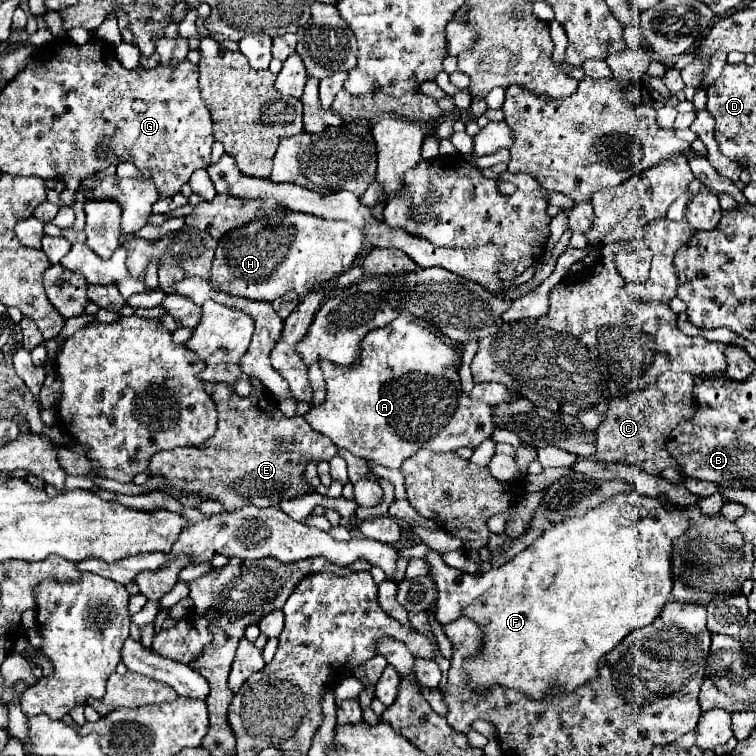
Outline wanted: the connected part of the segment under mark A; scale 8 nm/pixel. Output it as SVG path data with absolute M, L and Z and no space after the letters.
M400 315L390 325L374 329L364 337L362 361L358 365L334 365L332 361L320 361L328 395L324 405L310 409L304 419L314 431L332 439L338 447L348 449L356 457L372 459L374 463L390 469L402 467L404 459L412 457L420 449L476 449L494 431L492 413L490 405L474 401L462 391L458 365L454 365L454 361L456 351L444 341L442 333L410 315Z

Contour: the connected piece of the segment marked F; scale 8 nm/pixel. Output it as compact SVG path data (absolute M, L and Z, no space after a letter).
M620 493L620 495L614 495L612 499L606 499L602 505L590 509L584 517L572 517L572 519L562 521L560 525L554 525L552 529L548 529L548 533L538 537L538 541L534 541L528 549L518 553L512 561L504 563L498 569L490 569L488 573L482 573L482 575L468 575L468 573L462 573L458 569L452 569L442 561L440 553L430 551L426 555L426 561L432 565L432 579L438 585L436 619L444 625L448 621L454 621L454 619L466 615L466 617L474 619L478 625L482 625L482 631L484 631L484 651L482 651L482 655L476 657L476 659L466 661L466 671L470 675L470 687L476 693L484 693L492 685L506 685L506 687L512 687L516 691L526 693L532 699L540 699L542 695L546 695L548 691L554 689L554 683L562 685L568 691L572 691L572 689L580 687L582 683L596 679L598 677L598 661L600 661L602 655L612 651L624 639L624 635L628 635L630 631L646 627L646 625L654 623L656 617L660 617L666 601L670 599L670 591L674 587L670 549L672 549L674 539L678 539L688 529L690 529L688 519L682 519L680 523L662 523L662 509L660 507L658 507L658 511L636 509L636 493Z

